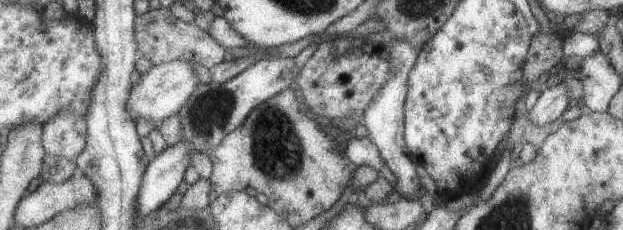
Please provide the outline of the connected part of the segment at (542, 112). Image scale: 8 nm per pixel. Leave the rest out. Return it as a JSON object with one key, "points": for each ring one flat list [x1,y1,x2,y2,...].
{"points":[[561,81,560,83,543,89,535,104,528,112,528,119,537,126,546,125,561,116,570,100,569,87]]}

